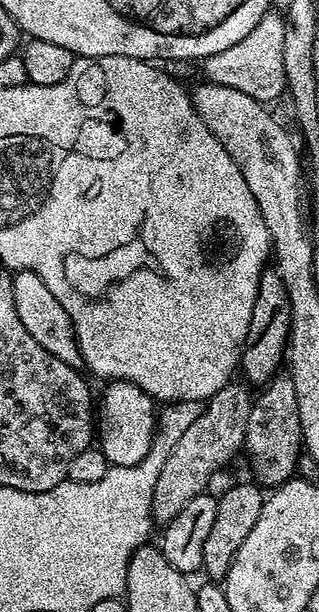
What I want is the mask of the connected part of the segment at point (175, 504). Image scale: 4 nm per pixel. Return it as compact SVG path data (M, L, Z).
M233 379L227 385L209 397L202 415L190 423L190 428L174 443L170 451L170 459L166 459L162 467L162 475L158 475L156 494L152 500L154 517L157 522L167 523L190 503L198 494L209 488L212 476L223 465L228 465L236 457L236 452L244 449L246 439L246 423L250 419L250 407L254 397L249 386L243 380Z

